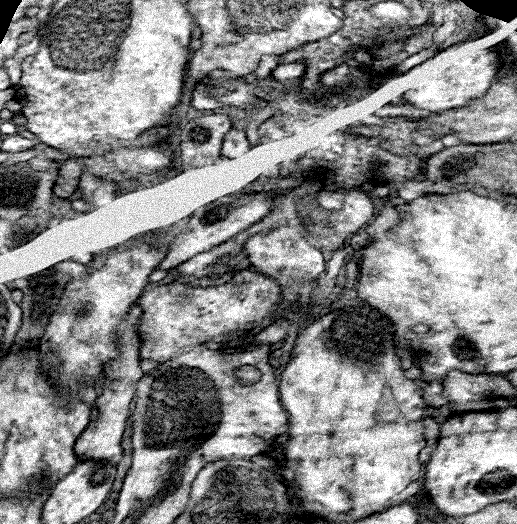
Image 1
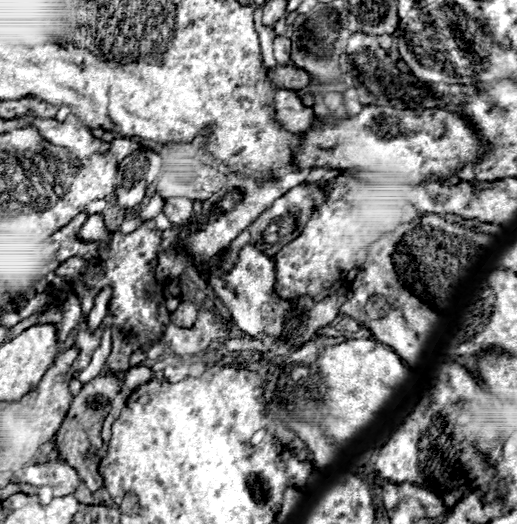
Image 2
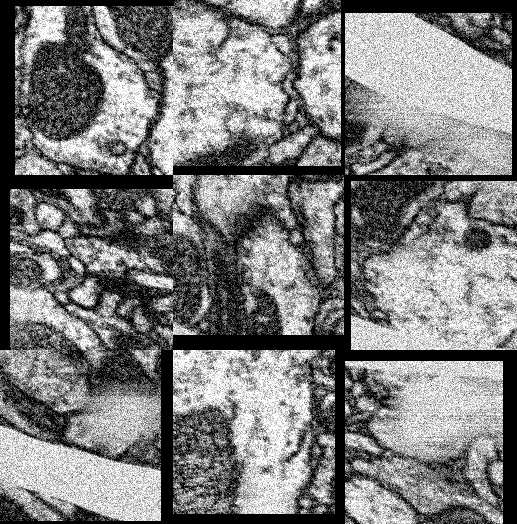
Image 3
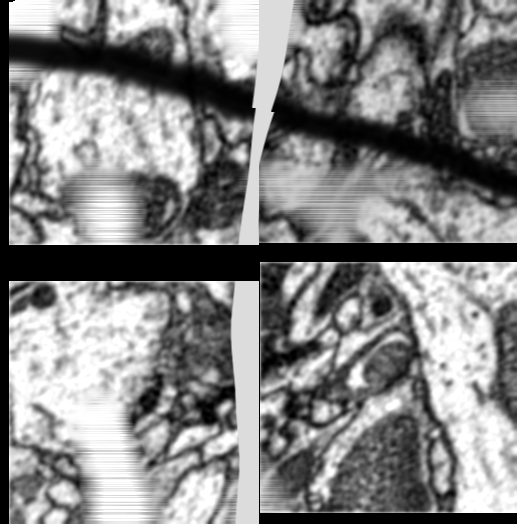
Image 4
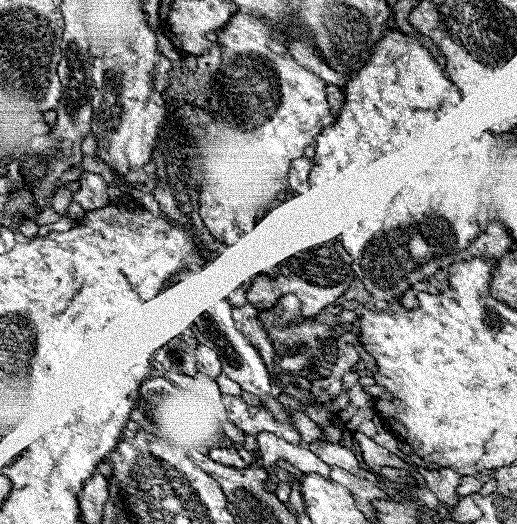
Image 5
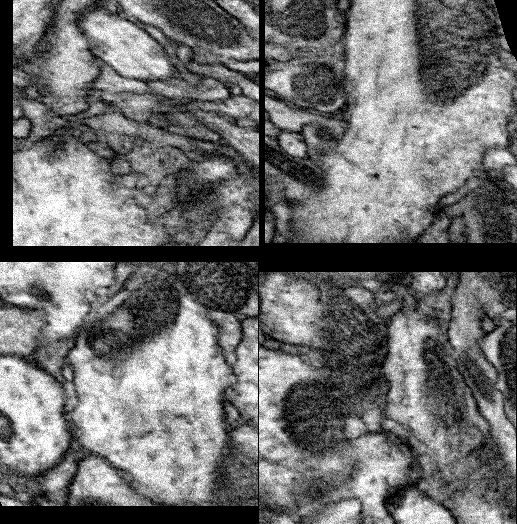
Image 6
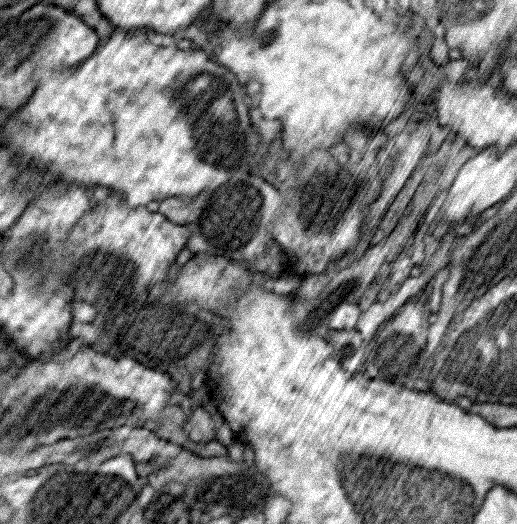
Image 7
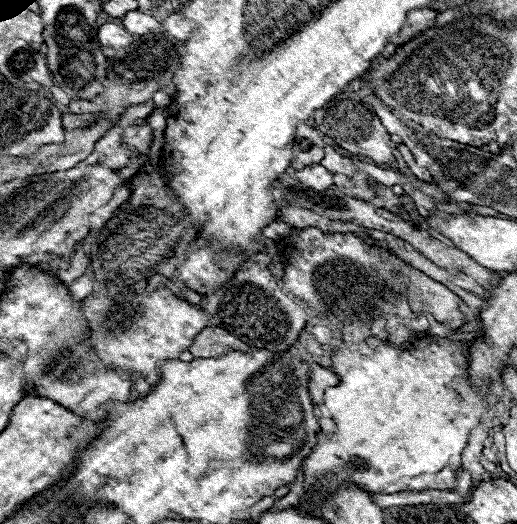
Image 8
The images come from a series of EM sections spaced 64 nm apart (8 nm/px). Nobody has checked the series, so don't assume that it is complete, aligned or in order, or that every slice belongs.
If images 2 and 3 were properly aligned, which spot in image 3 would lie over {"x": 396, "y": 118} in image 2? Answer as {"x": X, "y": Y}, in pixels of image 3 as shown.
{"x": 255, "y": 318}

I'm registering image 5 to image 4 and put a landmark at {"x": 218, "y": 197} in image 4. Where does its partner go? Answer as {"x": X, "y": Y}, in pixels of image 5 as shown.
{"x": 320, "y": 259}

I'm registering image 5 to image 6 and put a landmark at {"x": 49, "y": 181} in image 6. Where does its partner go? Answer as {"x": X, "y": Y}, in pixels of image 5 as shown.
{"x": 461, "y": 426}

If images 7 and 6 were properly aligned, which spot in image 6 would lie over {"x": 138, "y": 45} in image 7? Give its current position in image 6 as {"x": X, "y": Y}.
{"x": 80, "y": 417}

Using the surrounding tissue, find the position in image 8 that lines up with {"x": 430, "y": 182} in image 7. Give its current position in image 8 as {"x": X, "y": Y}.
{"x": 449, "y": 264}

